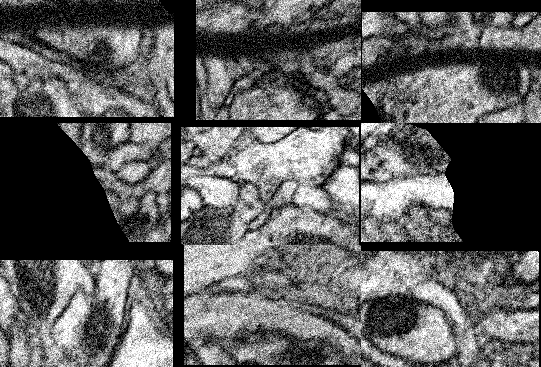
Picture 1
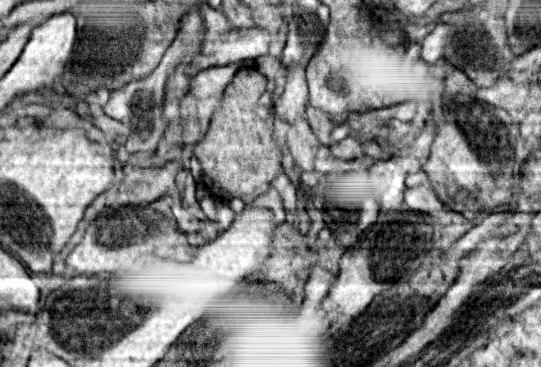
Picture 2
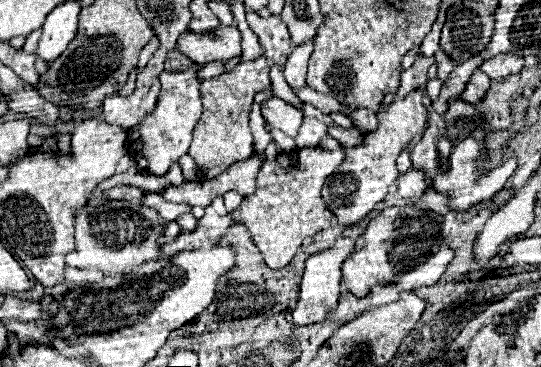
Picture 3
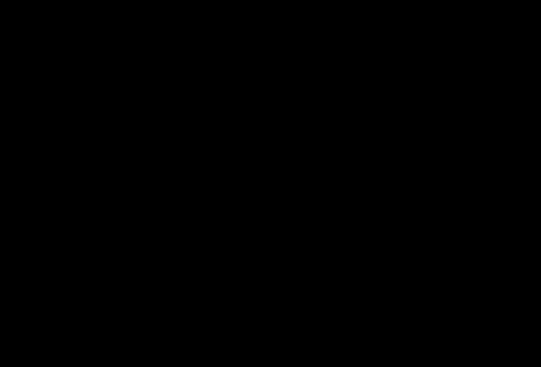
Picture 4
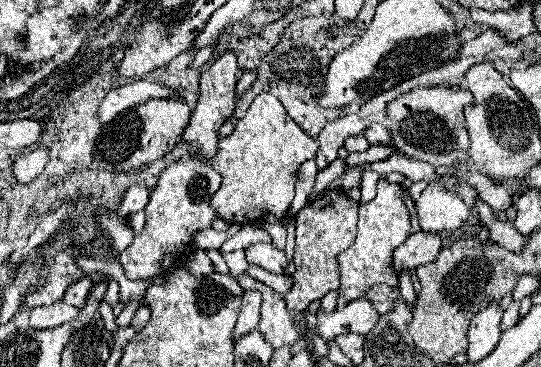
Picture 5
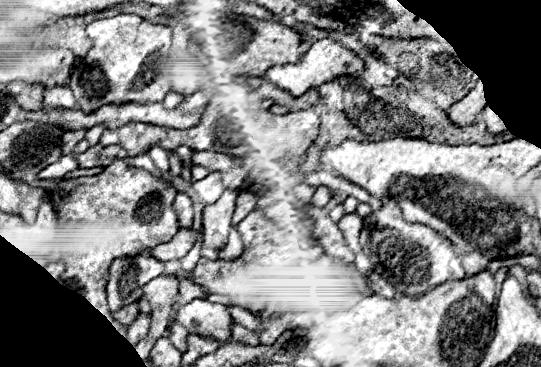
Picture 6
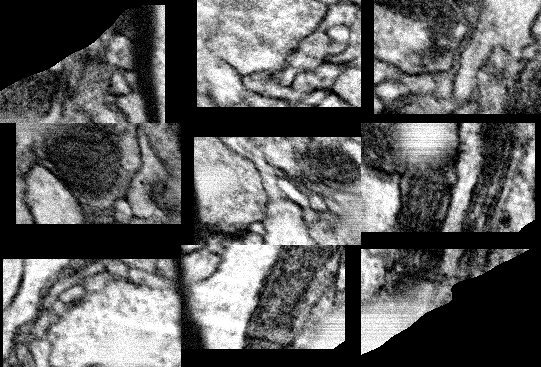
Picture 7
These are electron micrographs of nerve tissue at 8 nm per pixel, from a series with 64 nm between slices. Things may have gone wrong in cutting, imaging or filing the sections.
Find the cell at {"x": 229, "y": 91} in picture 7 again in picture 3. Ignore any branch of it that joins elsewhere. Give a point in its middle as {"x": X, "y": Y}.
{"x": 294, "y": 72}

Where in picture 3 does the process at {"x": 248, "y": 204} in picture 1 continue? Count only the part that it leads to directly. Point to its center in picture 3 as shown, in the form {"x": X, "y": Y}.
{"x": 175, "y": 61}

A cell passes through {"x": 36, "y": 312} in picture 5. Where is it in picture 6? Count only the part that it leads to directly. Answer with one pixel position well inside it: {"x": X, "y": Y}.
{"x": 30, "y": 96}

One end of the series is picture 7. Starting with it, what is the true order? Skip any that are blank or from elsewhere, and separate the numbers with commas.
7, 2, 6, 3, 5, 1

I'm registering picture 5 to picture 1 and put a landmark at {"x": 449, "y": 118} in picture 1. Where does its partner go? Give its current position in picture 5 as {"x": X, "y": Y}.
{"x": 211, "y": 365}

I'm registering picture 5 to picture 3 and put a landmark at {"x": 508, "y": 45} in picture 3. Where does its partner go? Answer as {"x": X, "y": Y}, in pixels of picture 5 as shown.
{"x": 42, "y": 337}

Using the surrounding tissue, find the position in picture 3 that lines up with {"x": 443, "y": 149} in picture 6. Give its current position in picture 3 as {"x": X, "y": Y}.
{"x": 172, "y": 331}

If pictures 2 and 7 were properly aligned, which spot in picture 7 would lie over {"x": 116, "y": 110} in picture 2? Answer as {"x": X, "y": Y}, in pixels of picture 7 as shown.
{"x": 143, "y": 209}

